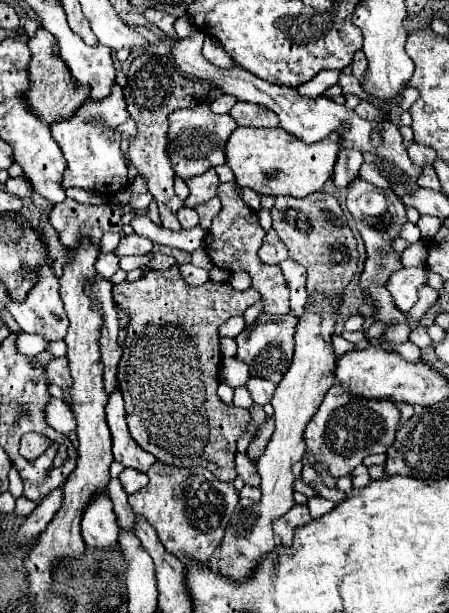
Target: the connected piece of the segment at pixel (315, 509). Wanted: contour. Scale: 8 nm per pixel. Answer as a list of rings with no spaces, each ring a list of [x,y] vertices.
[[[310,497],[308,499],[308,509],[310,509],[310,515],[316,519],[316,517],[322,517],[324,513],[328,513],[328,511],[332,511],[332,507],[334,507],[334,503],[332,501],[328,501],[328,499],[324,499],[324,497]]]

